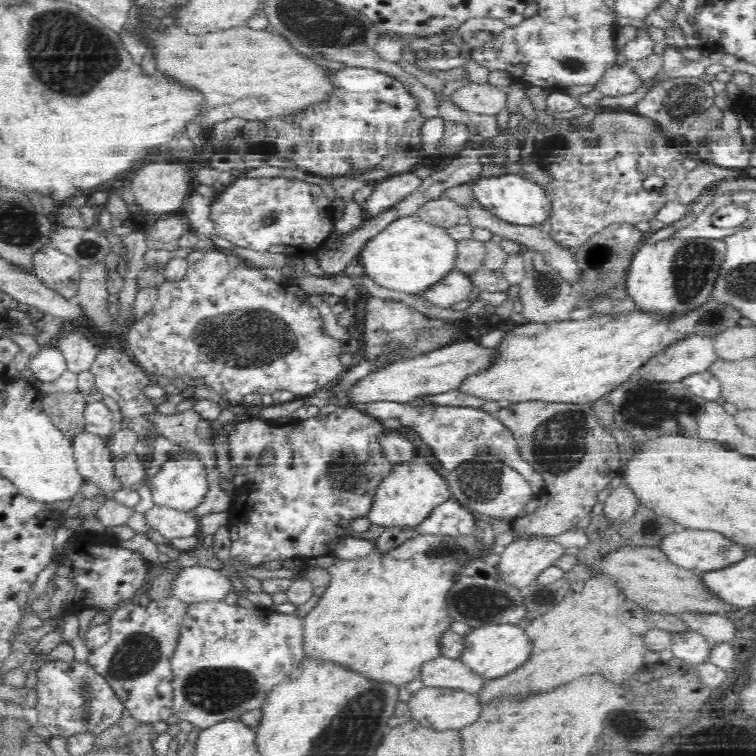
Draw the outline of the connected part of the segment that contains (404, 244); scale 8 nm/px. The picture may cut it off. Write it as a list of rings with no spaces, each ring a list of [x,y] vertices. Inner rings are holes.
[[[418,215],[400,218],[374,236],[359,253],[365,276],[381,287],[422,295],[441,284],[456,269],[458,242],[436,222],[423,221]]]

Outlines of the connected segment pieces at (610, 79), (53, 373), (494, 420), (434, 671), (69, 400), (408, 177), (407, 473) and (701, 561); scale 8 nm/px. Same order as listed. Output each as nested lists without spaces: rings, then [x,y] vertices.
[[[629,61],[623,64],[615,64],[614,68],[610,68],[605,72],[604,78],[595,84],[595,88],[604,96],[621,96],[635,92],[644,80],[638,76],[634,64]]]
[[[52,344],[29,360],[28,366],[31,368],[33,381],[49,383],[58,380],[66,372],[67,362],[62,351]]]
[[[388,401],[355,403],[354,407],[380,422],[388,418],[398,418],[402,426],[411,427],[422,434],[425,443],[430,446],[434,456],[446,470],[451,471],[466,461],[502,461],[528,480],[534,493],[543,488],[542,476],[520,453],[520,445],[514,438],[514,433],[499,420],[496,414],[490,414],[481,407],[440,405],[419,407]]]
[[[438,657],[422,666],[420,680],[424,687],[441,687],[480,695],[490,681],[466,665],[462,659]]]
[[[80,391],[48,393],[42,398],[43,411],[66,440],[74,440],[85,431],[83,410],[86,404],[86,399],[82,397]]]
[[[413,170],[389,175],[385,180],[378,181],[370,196],[367,196],[361,204],[365,221],[371,220],[382,214],[382,212],[393,208],[406,196],[412,194],[422,182],[422,178],[416,176]]]
[[[414,448],[409,459],[391,463],[391,469],[378,481],[366,514],[374,524],[416,526],[439,502],[453,498],[446,477],[442,476],[426,456]]]
[[[678,530],[678,532],[670,534],[668,540],[664,540],[662,550],[668,552],[670,560],[676,562],[678,566],[687,568],[693,571],[700,572],[714,572],[738,564],[740,560],[744,560],[750,550],[744,548],[744,545],[736,544],[734,540],[726,538],[722,532],[712,532],[712,530]]]

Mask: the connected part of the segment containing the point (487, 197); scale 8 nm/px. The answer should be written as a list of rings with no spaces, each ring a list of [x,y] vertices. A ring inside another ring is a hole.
[[[500,174],[500,176],[479,177],[475,180],[473,195],[491,214],[508,222],[522,225],[539,225],[548,220],[550,201],[547,200],[544,189],[532,180],[518,174]]]

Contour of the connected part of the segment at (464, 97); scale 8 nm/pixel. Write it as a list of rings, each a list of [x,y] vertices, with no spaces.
[[[468,81],[453,92],[452,99],[466,111],[496,115],[506,108],[508,94],[506,88],[498,88],[488,81],[484,84]]]

